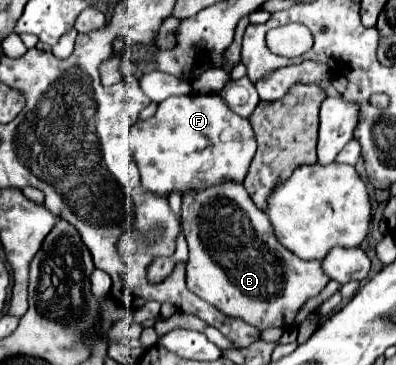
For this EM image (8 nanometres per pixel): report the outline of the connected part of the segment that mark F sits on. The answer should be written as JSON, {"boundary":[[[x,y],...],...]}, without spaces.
{"boundary":[[[186,94],[186,96],[170,96],[164,102],[158,104],[158,112],[146,120],[136,122],[132,130],[128,132],[128,148],[132,150],[140,174],[142,174],[142,186],[146,190],[158,192],[168,196],[174,190],[186,192],[186,190],[202,190],[208,188],[224,178],[230,178],[234,182],[242,182],[248,166],[256,152],[256,138],[254,130],[248,120],[234,114],[222,96],[200,96],[200,94]]]}

